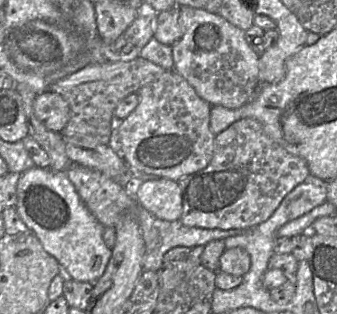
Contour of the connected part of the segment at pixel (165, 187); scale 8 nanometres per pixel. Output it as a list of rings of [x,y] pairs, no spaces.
[[[160,177],[132,189],[137,202],[159,219],[179,220],[183,210],[182,191],[177,181]]]

